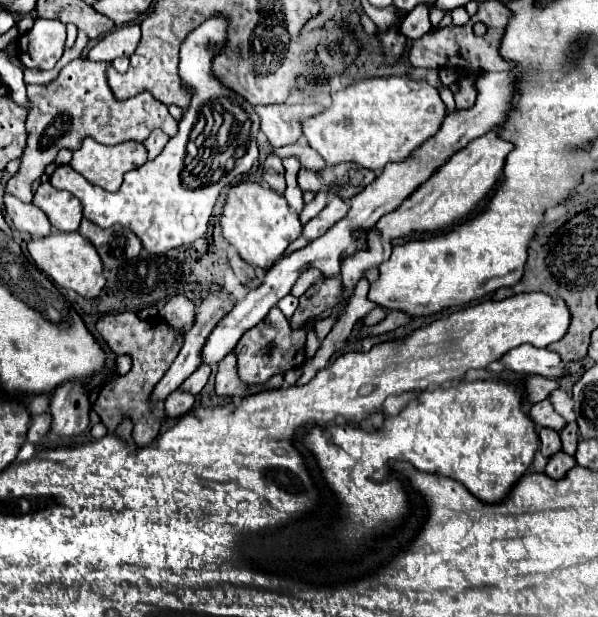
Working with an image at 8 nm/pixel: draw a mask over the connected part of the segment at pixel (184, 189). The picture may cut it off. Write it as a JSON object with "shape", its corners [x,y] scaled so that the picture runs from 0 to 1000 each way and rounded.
{"shape":[[[368,26],[344,32],[311,62],[301,81],[301,126],[321,146],[321,165],[298,198],[301,211],[284,224],[268,253],[217,276],[197,311],[177,311],[167,301],[151,298],[114,266],[90,276],[84,298],[97,308],[120,311],[137,327],[140,353],[167,370],[201,363],[221,373],[251,412],[321,399],[344,379],[368,308],[391,298],[431,259],[428,217],[435,191],[425,182],[425,172],[395,149],[375,143],[351,120],[355,88],[344,75],[355,68],[371,71],[375,65],[378,32]]]}

